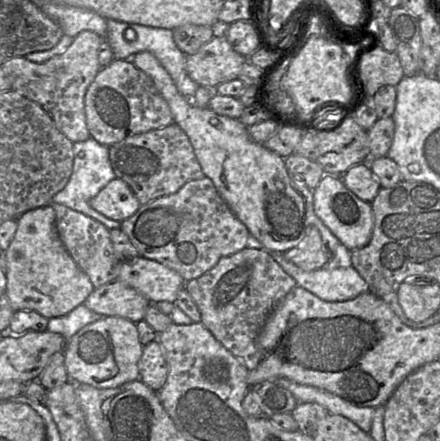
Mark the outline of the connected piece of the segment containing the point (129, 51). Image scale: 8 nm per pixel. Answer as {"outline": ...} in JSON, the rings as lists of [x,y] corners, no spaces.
{"outline":[[[106,19],[107,33],[105,40],[111,47],[115,59],[130,59],[137,53],[147,51],[152,53],[170,75],[178,92],[191,99],[198,85],[189,77],[186,71],[186,55],[176,46],[170,29],[154,28],[135,23]]]}

